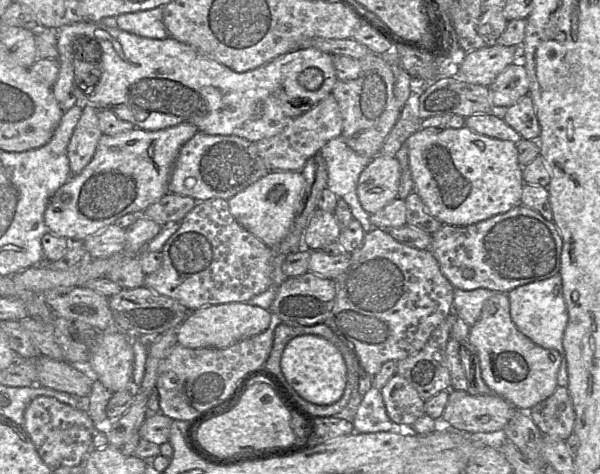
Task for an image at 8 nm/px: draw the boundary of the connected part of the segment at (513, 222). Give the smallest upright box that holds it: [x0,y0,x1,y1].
[428,204,562,293]

